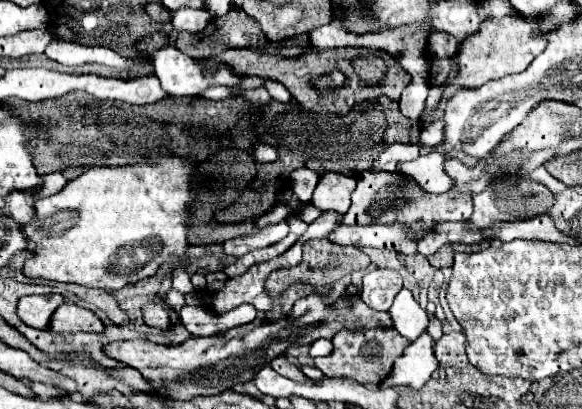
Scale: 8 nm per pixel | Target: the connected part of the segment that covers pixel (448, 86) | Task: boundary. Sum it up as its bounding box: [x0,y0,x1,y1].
[431,16,547,120]

